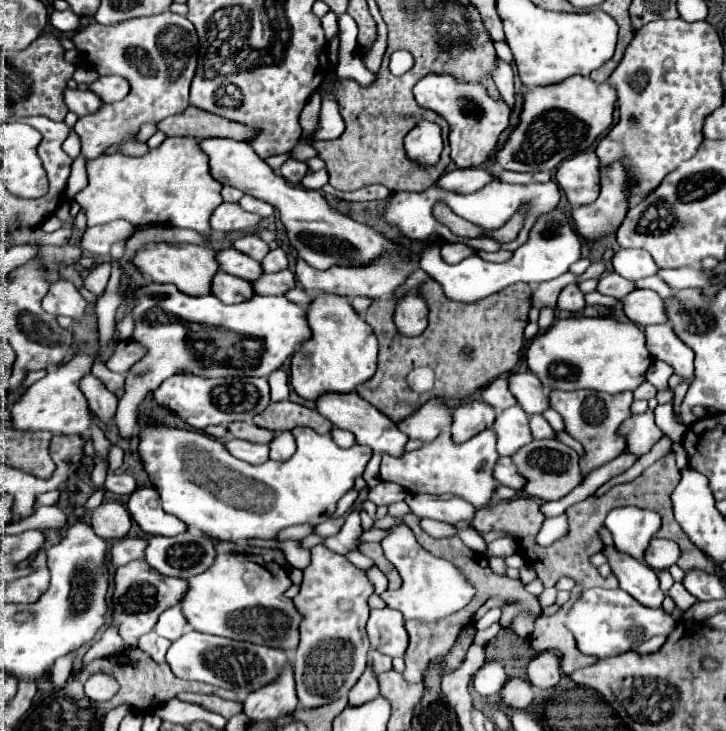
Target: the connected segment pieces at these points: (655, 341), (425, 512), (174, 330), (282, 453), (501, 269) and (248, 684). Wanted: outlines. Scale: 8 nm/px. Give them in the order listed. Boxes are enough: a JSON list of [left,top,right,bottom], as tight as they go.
[[644,323,694,411],[404,493,474,523],[116,283,310,439],[268,431,296,461],[418,207,580,303],[166,631,288,697]]

